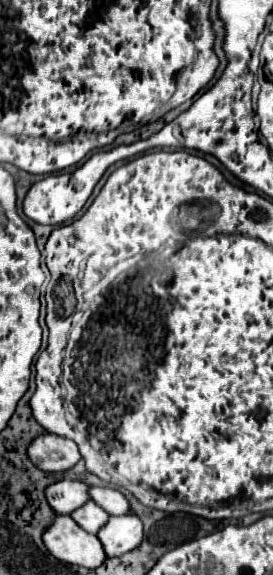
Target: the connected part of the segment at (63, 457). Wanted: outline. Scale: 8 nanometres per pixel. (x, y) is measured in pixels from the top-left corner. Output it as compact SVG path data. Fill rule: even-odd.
M58 434L36 436L28 446L28 456L34 462L34 466L46 472L64 472L80 460L76 442ZM48 438L50 438L50 446L48 446Z

